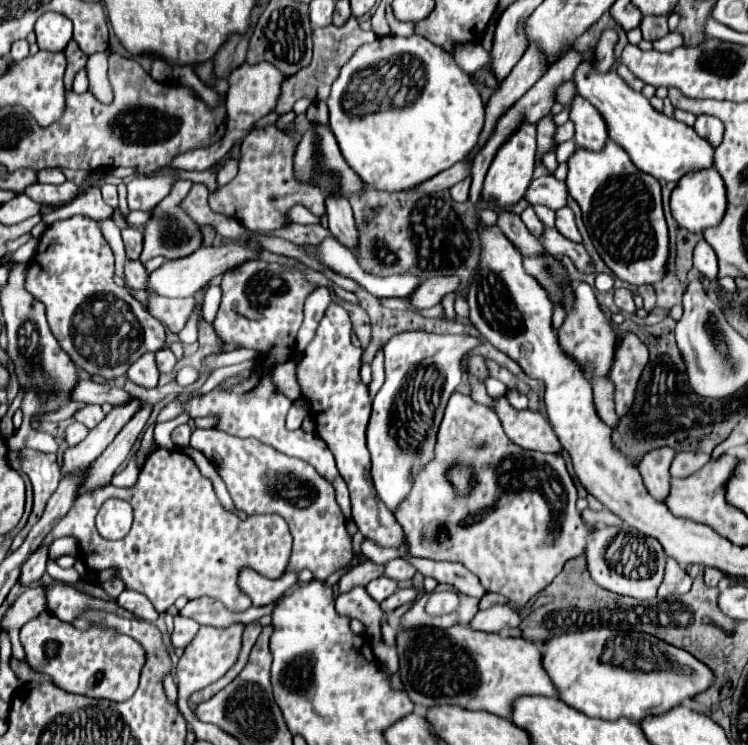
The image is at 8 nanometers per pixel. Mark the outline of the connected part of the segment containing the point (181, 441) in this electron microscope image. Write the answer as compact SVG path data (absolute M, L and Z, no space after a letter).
M187 424L177 426L177 428L171 432L171 440L173 440L173 444L179 446L179 448L189 446L189 440L191 440L191 428L189 428Z

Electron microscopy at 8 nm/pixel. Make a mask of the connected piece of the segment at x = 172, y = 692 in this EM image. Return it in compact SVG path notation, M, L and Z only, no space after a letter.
M168 673L165 675L165 677L163 678L163 685L164 685L165 692L167 694L167 698L169 698L169 701L177 702L178 688L172 673Z

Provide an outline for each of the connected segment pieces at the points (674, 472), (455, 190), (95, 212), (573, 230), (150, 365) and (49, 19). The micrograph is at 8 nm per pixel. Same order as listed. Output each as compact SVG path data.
M681 452L675 456L671 464L671 476L673 478L687 478L695 474L699 468L703 468L709 462L709 456L703 452Z
M467 176L465 180L461 180L461 184L455 184L455 186L451 188L451 196L453 196L453 200L457 200L457 202L465 202L467 196L469 196L469 184L471 184L471 176Z
M91 188L91 190L87 190L85 196L77 198L73 204L63 206L63 208L57 208L57 210L51 212L49 216L43 216L43 222L45 222L45 224L53 224L53 222L57 222L57 220L67 220L67 218L77 216L77 214L89 216L89 218L101 222L101 220L107 220L107 218L113 216L113 208L109 208L109 206L103 202L99 188Z
M563 206L557 210L557 230L569 238L569 240L575 240L575 242L581 242L581 234L575 226L575 218L573 218L573 210L569 206Z
M147 352L137 362L133 362L127 370L127 378L131 378L135 384L145 388L155 388L159 380L159 370L155 362L155 354Z
M47 12L45 16L37 20L35 34L37 34L37 44L41 50L61 52L71 40L73 26L69 24L69 18L57 12Z

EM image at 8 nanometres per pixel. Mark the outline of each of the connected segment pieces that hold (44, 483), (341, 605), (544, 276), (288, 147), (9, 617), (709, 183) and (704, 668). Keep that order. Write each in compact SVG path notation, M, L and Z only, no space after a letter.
M29 448L23 450L23 472L29 476L29 480L33 484L35 504L33 504L33 514L29 516L25 528L15 536L11 550L19 548L19 544L25 540L25 532L29 532L29 528L33 528L33 522L37 522L37 518L41 518L41 512L45 510L49 496L57 490L57 484L61 480L61 468L57 464L57 456L29 450Z
M353 588L351 592L337 596L335 610L341 616L361 620L365 624L367 638L369 638L371 644L377 644L377 642L383 640L383 634L381 634L381 618L383 618L383 612L379 608L379 602L375 602L365 592L365 588Z
M549 252L539 256L525 256L523 268L549 292L553 304L563 304L565 308L573 306L573 282L569 278L567 266L559 258L551 256Z
M265 126L261 130L253 130L241 142L241 160L239 174L225 186L217 188L209 194L209 206L213 212L223 214L227 218L243 222L249 230L273 232L283 226L289 226L289 210L295 204L303 204L317 216L325 214L325 196L317 192L317 188L309 188L307 184L297 184L293 180L293 150L297 142L283 130L275 126Z
M39 584L35 588L27 588L17 602L7 610L5 618L3 618L3 626L9 630L11 636L11 644L13 644L13 656L15 658L25 658L23 646L19 642L19 630L25 622L29 622L31 618L35 618L39 612L47 610L45 598L45 586Z
M709 168L709 172L693 172L693 176L685 176L685 180L679 180L677 188L671 194L671 212L677 224L693 234L701 234L707 228L717 226L727 210L727 192L725 184L715 172L715 168Z
M601 628L555 636L545 644L543 660L561 700L591 718L611 722L627 718L641 724L647 716L661 716L683 700L695 698L715 682L715 674L707 664L687 650L645 632L611 636L609 628Z

